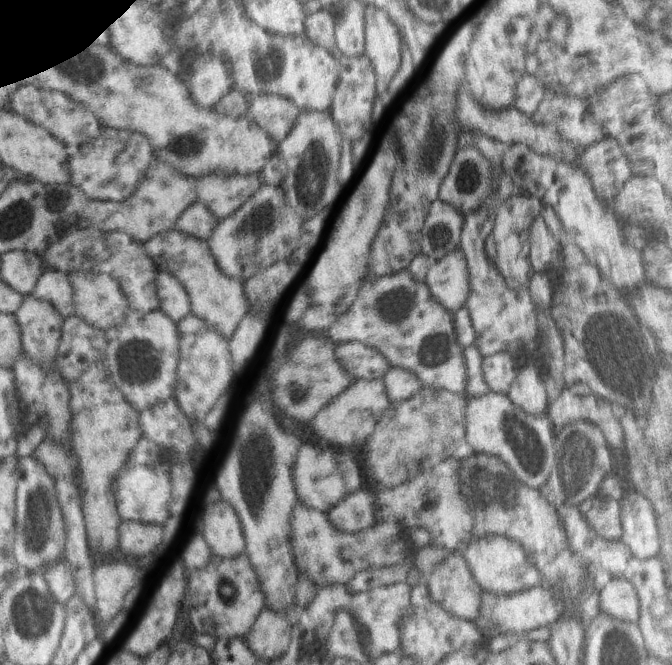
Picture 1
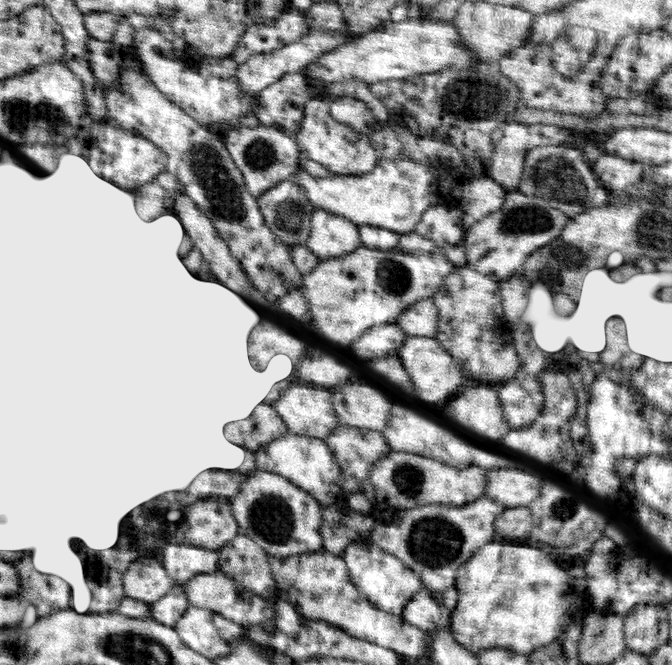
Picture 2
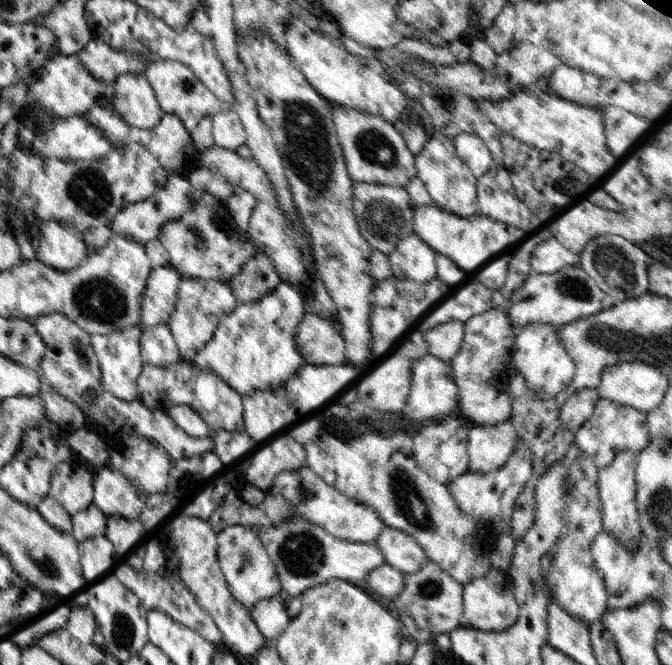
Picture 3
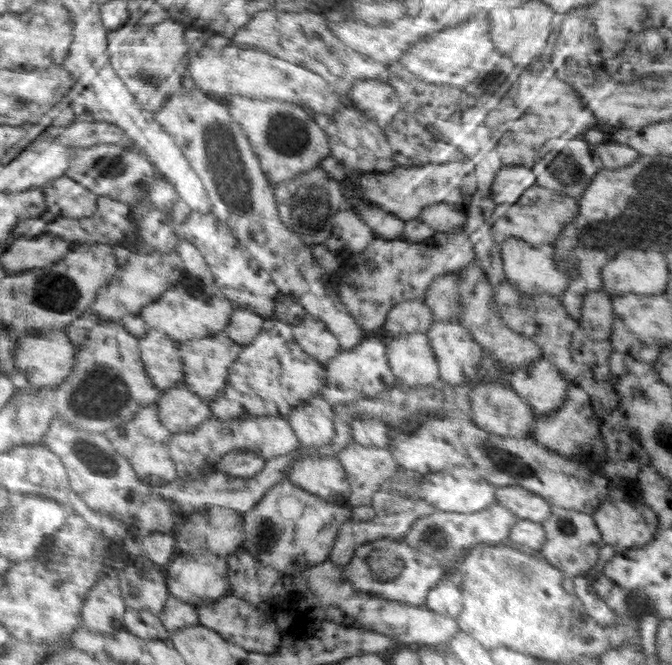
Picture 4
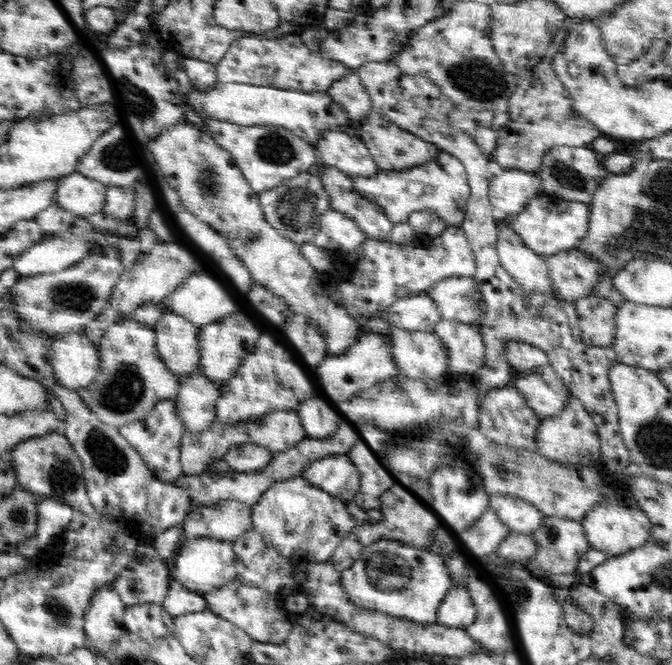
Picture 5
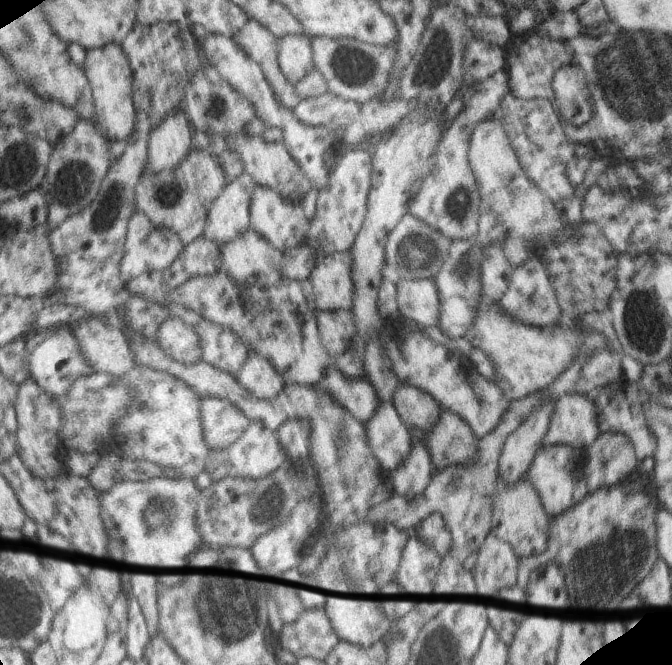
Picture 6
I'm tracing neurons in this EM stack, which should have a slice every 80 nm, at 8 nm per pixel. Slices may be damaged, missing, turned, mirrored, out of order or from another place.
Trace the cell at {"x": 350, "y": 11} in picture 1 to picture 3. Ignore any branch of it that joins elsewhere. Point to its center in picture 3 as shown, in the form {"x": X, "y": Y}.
{"x": 135, "y": 99}

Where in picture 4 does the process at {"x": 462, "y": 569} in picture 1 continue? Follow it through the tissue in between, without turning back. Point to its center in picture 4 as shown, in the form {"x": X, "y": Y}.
{"x": 642, "y": 325}

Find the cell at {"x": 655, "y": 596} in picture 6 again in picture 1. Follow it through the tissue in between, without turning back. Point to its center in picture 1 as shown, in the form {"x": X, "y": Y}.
{"x": 618, "y": 599}

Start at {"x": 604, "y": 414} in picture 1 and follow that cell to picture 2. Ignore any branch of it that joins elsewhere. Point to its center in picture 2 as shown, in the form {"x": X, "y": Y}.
{"x": 507, "y": 164}

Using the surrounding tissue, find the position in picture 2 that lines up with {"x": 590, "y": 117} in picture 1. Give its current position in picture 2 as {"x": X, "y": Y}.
{"x": 265, "y": 18}

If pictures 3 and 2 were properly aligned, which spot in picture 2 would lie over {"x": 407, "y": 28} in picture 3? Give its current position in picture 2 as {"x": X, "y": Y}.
{"x": 247, "y": 29}

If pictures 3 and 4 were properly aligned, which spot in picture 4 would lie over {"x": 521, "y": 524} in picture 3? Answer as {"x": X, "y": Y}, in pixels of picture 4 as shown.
{"x": 606, "y": 439}

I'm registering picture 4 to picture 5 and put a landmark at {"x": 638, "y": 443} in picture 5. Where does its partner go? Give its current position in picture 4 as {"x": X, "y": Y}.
{"x": 648, "y": 439}

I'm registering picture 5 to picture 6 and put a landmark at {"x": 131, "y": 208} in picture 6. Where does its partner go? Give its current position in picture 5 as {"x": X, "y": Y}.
{"x": 118, "y": 431}

